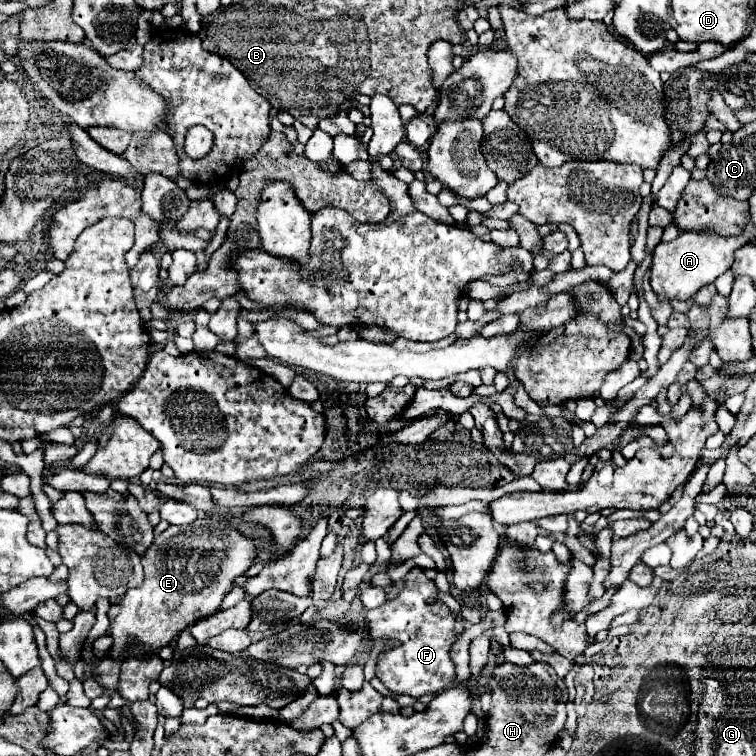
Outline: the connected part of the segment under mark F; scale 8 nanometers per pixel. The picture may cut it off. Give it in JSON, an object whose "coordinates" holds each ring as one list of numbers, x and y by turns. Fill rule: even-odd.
{"coordinates":[[415,566,409,570,397,598,387,600,375,610,367,610,367,638,383,640,375,674,393,694,421,698,423,694,439,694,455,684,457,674,451,658,451,646,457,640,453,634,455,618,437,594,435,582,425,576,423,568],[389,640,397,640,399,646,387,646]]}

